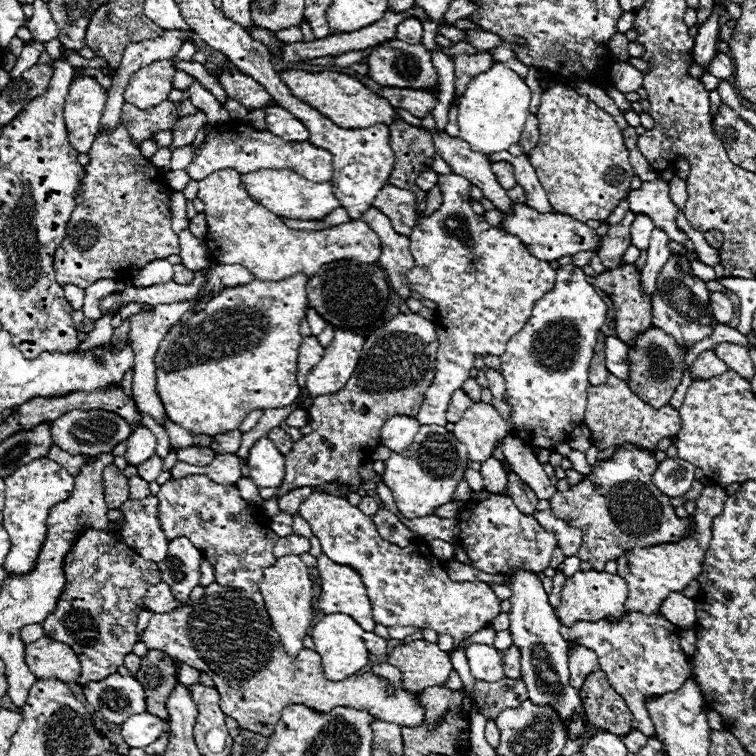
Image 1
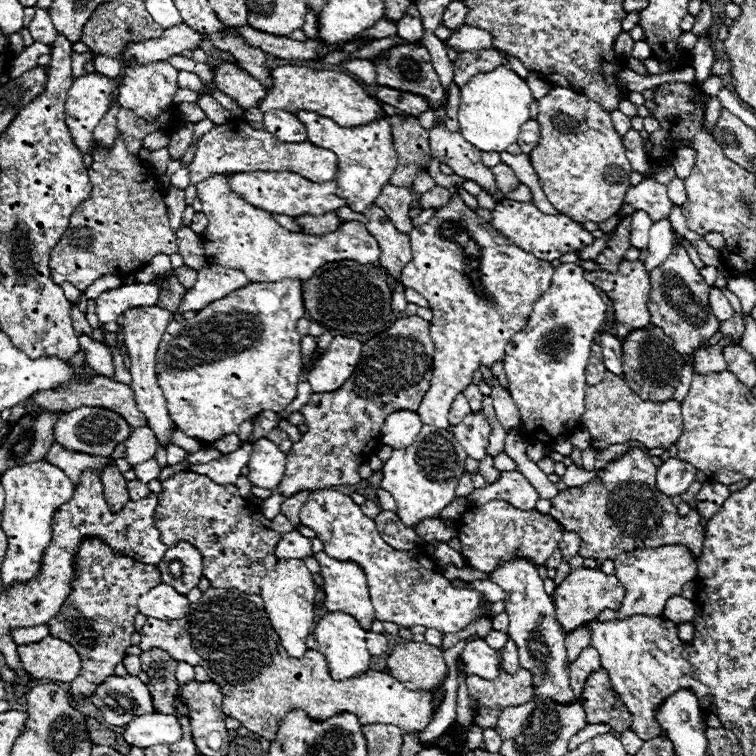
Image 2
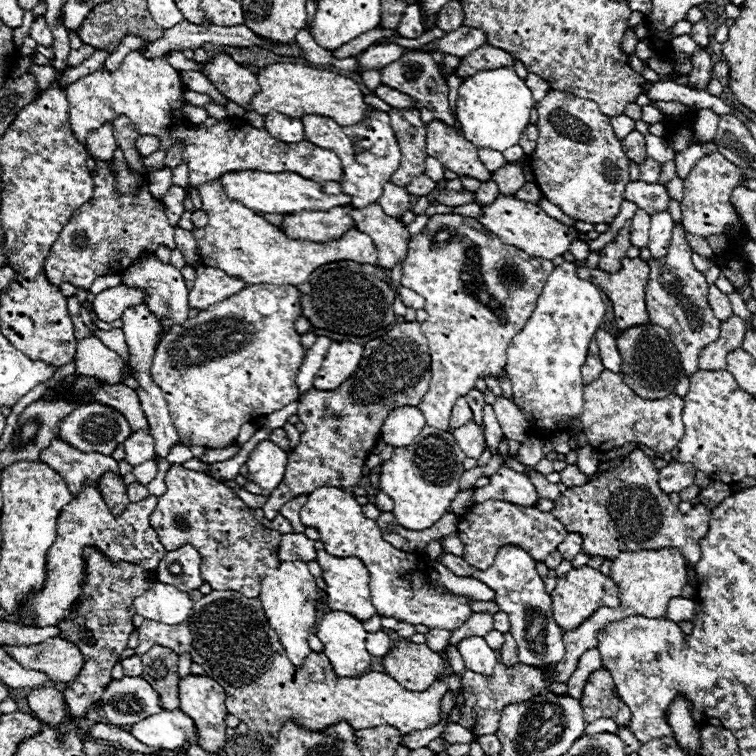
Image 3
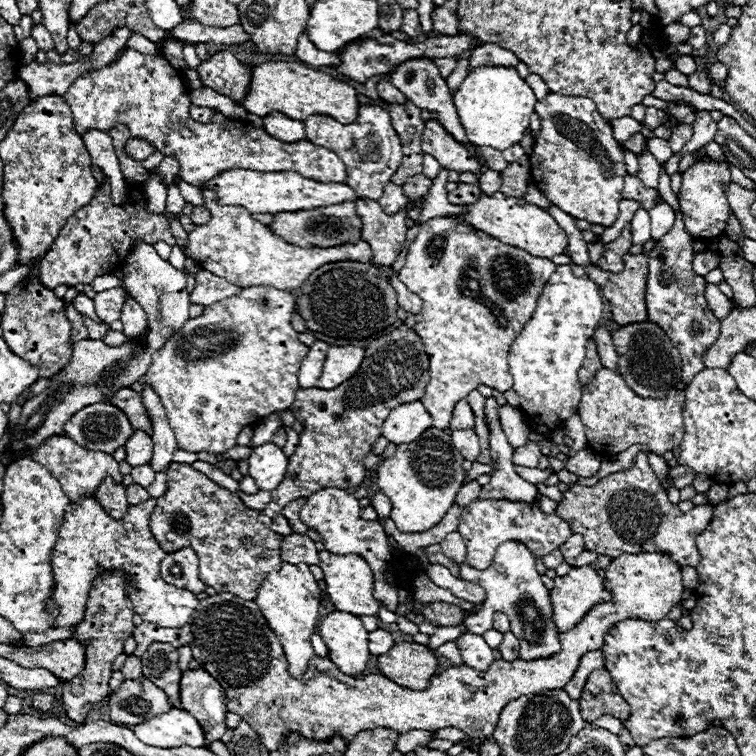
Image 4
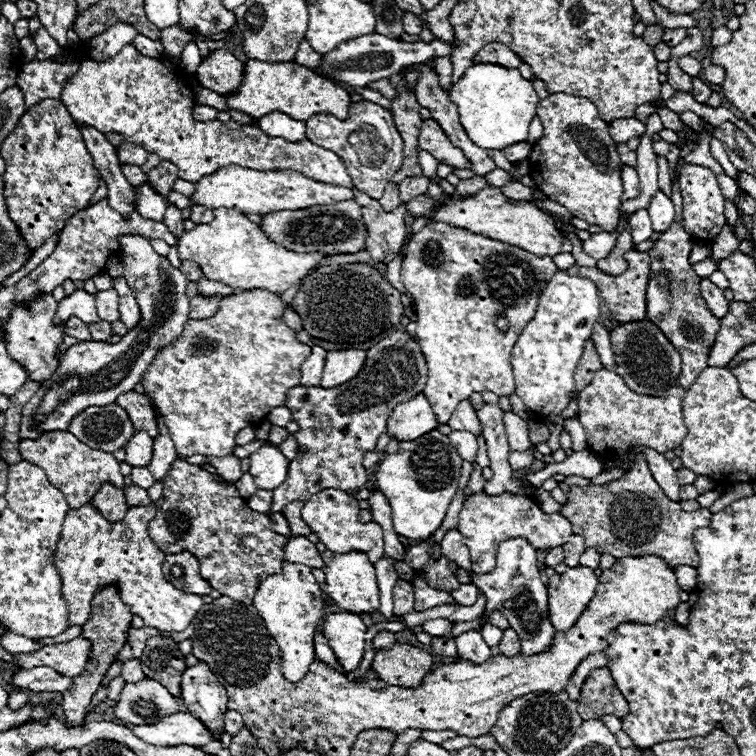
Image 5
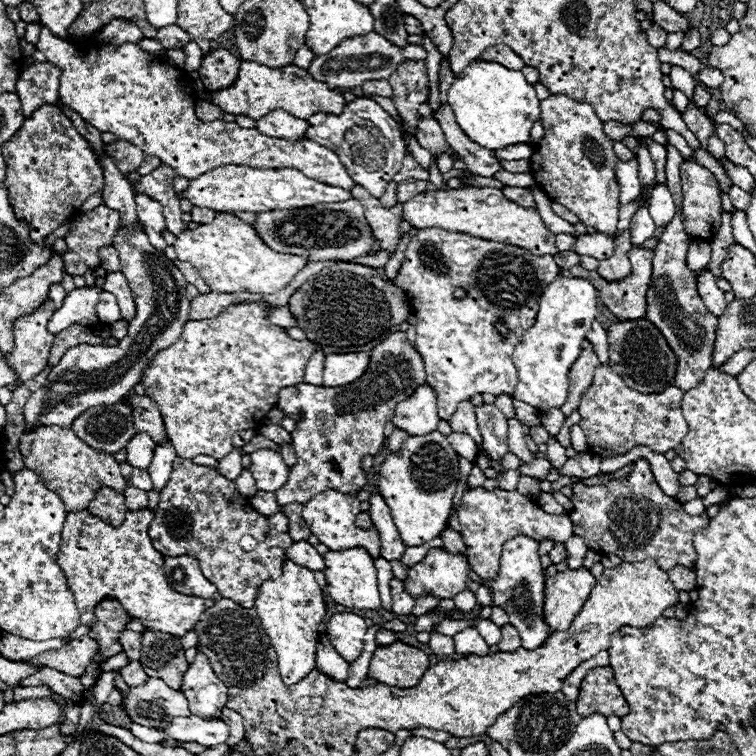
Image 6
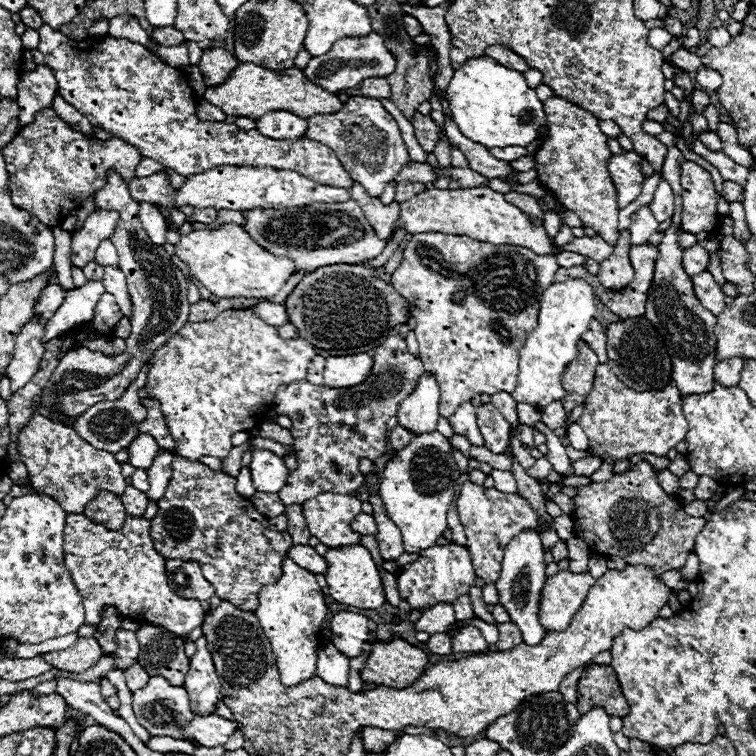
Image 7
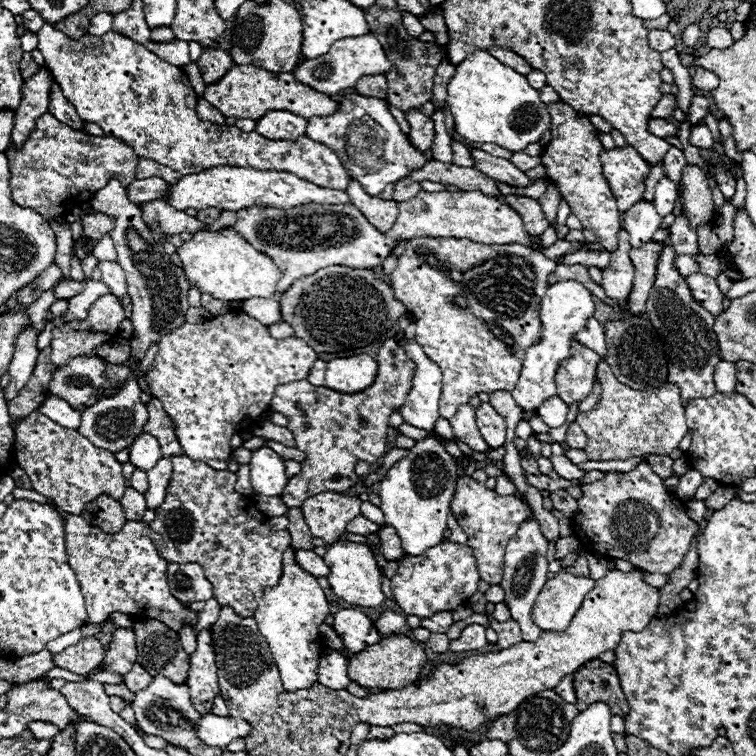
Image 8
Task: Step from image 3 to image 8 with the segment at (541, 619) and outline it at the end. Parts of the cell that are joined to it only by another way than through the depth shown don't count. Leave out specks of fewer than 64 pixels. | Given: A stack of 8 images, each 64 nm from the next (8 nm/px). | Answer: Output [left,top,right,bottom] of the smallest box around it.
[500,514,548,642]

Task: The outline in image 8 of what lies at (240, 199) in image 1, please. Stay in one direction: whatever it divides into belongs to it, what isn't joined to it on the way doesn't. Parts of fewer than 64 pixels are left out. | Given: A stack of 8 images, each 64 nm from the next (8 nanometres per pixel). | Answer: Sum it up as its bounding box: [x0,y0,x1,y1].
[176,230,280,302]

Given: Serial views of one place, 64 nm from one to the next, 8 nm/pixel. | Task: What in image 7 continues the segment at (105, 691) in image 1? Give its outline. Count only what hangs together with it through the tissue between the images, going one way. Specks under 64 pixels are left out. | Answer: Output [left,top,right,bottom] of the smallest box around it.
[132,676,194,740]

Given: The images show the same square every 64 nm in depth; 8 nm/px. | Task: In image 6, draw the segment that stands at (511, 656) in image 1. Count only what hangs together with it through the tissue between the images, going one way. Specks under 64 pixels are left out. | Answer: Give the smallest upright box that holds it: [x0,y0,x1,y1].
[498,624,522,652]

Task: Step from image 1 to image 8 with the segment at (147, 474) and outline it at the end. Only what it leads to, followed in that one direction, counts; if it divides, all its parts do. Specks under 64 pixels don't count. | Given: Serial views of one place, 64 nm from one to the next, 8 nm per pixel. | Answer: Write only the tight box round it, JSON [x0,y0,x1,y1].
[130,470,148,494]

